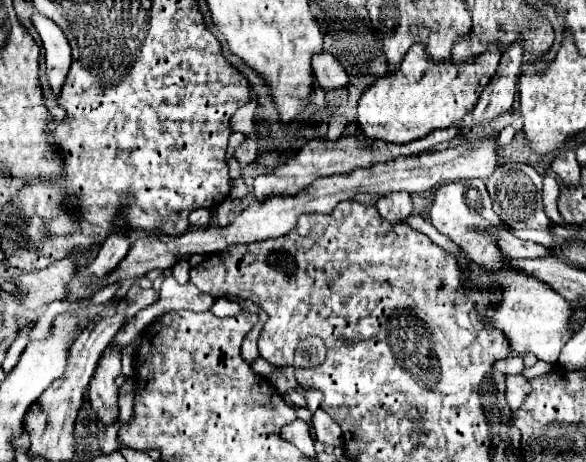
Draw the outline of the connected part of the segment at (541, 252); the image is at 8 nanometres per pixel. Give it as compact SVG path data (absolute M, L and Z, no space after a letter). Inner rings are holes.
M504 232L500 236L500 246L512 258L546 258L546 256L554 254L554 250L548 248L548 246L520 240L520 238L516 238L516 236L508 234L508 232Z

